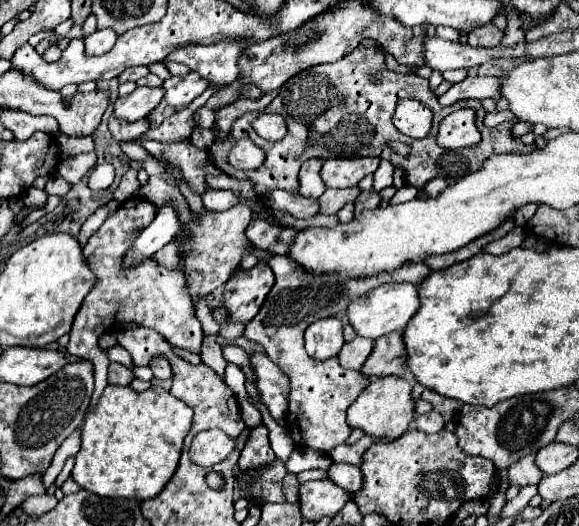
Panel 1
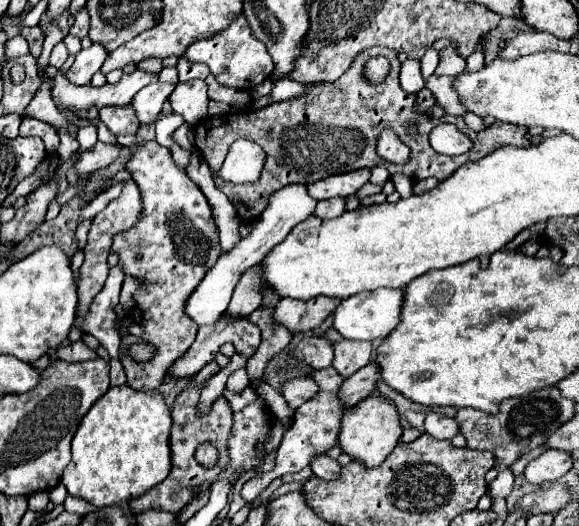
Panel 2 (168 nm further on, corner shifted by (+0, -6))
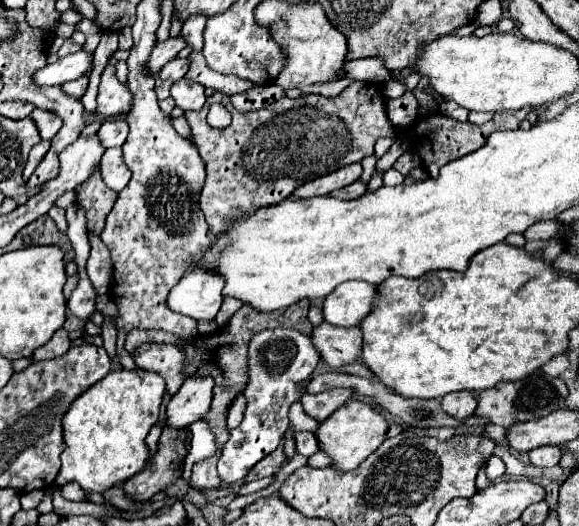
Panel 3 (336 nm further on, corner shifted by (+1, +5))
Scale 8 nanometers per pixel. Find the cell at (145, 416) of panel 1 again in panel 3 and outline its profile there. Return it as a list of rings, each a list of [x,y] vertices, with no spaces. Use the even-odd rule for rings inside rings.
[[[143,369],[111,371],[85,391],[63,417],[63,439],[67,447],[61,455],[61,471],[55,483],[65,485],[75,481],[85,491],[103,493],[143,471],[151,457],[145,437],[159,421],[163,393],[163,377]]]

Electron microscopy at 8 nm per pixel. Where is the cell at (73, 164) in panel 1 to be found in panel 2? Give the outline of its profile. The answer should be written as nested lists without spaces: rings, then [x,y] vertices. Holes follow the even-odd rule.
[[[96,142],[94,148],[86,150],[80,158],[80,162],[76,164],[78,174],[92,174],[94,170],[102,170],[106,166],[110,166],[118,154],[120,154],[120,144],[104,144],[104,142]]]

